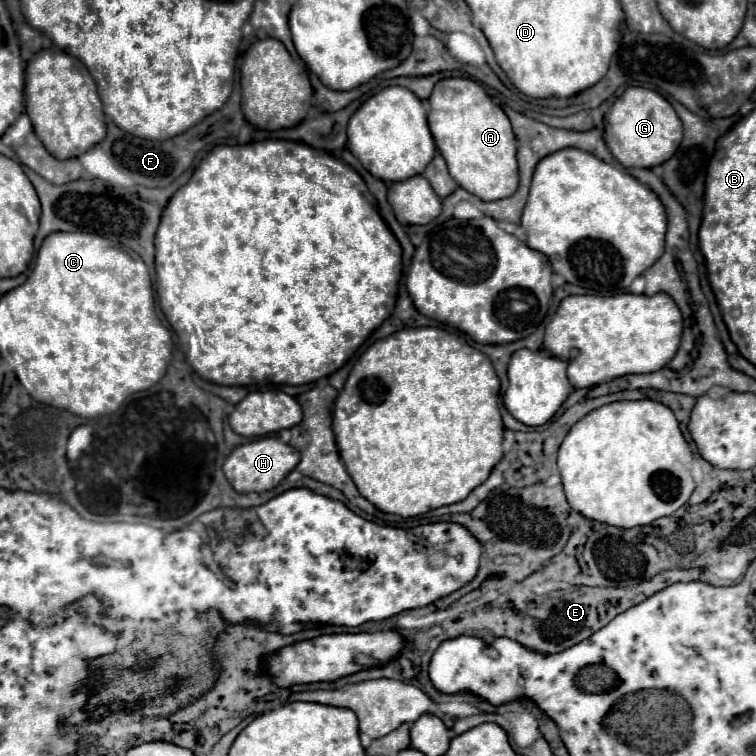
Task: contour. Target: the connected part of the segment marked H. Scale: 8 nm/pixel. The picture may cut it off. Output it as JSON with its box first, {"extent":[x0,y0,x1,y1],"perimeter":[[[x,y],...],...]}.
{"extent":[222,437,300,493],"perimeter":[[[262,437],[252,443],[236,447],[228,455],[222,469],[224,469],[226,479],[238,493],[262,493],[262,491],[274,489],[298,465],[298,459],[300,459],[298,451],[282,443],[278,437]]]}

